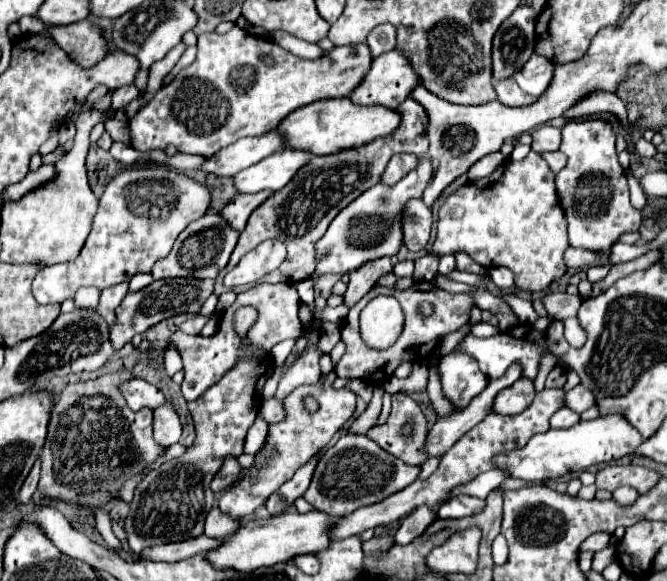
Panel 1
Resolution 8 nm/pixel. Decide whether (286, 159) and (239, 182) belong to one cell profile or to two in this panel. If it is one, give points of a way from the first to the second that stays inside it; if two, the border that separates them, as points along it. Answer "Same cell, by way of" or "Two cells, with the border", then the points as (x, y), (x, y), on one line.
Same cell, by way of (241, 184)

